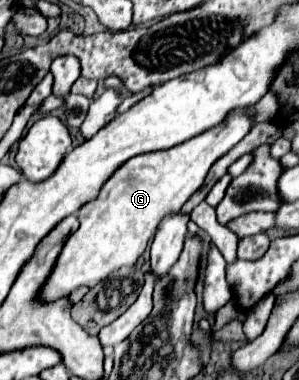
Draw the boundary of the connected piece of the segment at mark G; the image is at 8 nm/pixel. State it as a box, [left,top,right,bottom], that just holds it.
[41,108,255,300]

